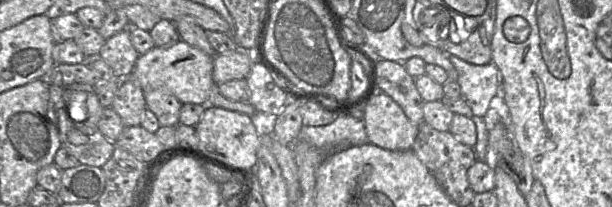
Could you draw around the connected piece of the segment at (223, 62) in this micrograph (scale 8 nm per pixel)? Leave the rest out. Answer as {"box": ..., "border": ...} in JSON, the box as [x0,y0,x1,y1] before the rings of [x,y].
{"box":[212,48,254,86],"border":[[[242,48],[217,54],[213,58],[212,78],[216,86],[230,80],[246,79],[254,63],[251,51]]]}

